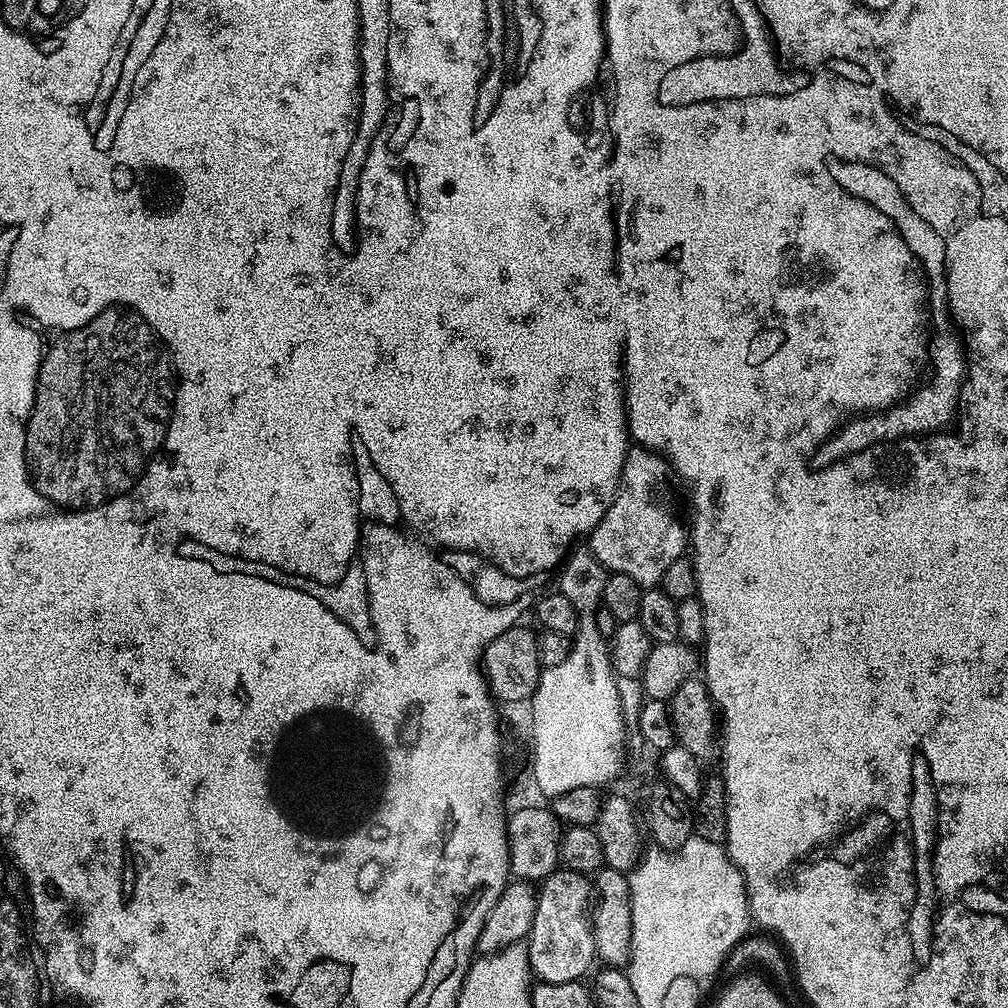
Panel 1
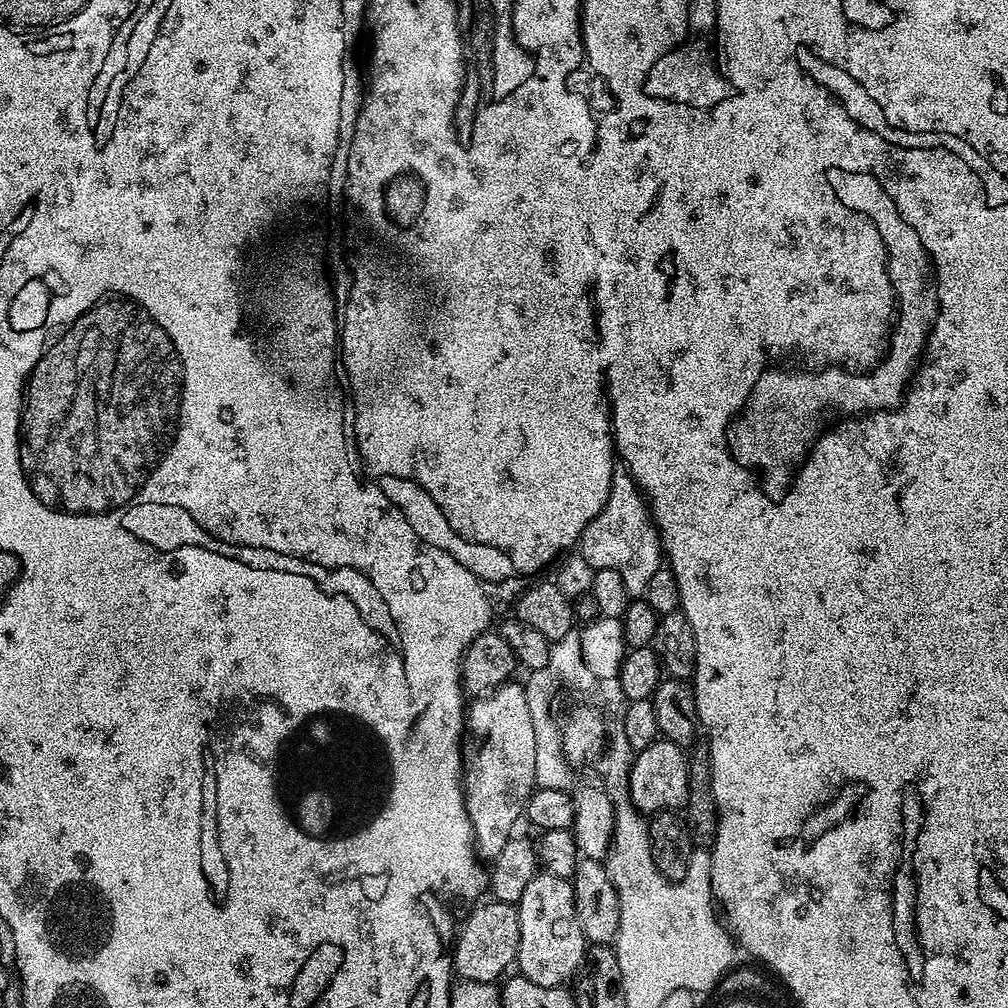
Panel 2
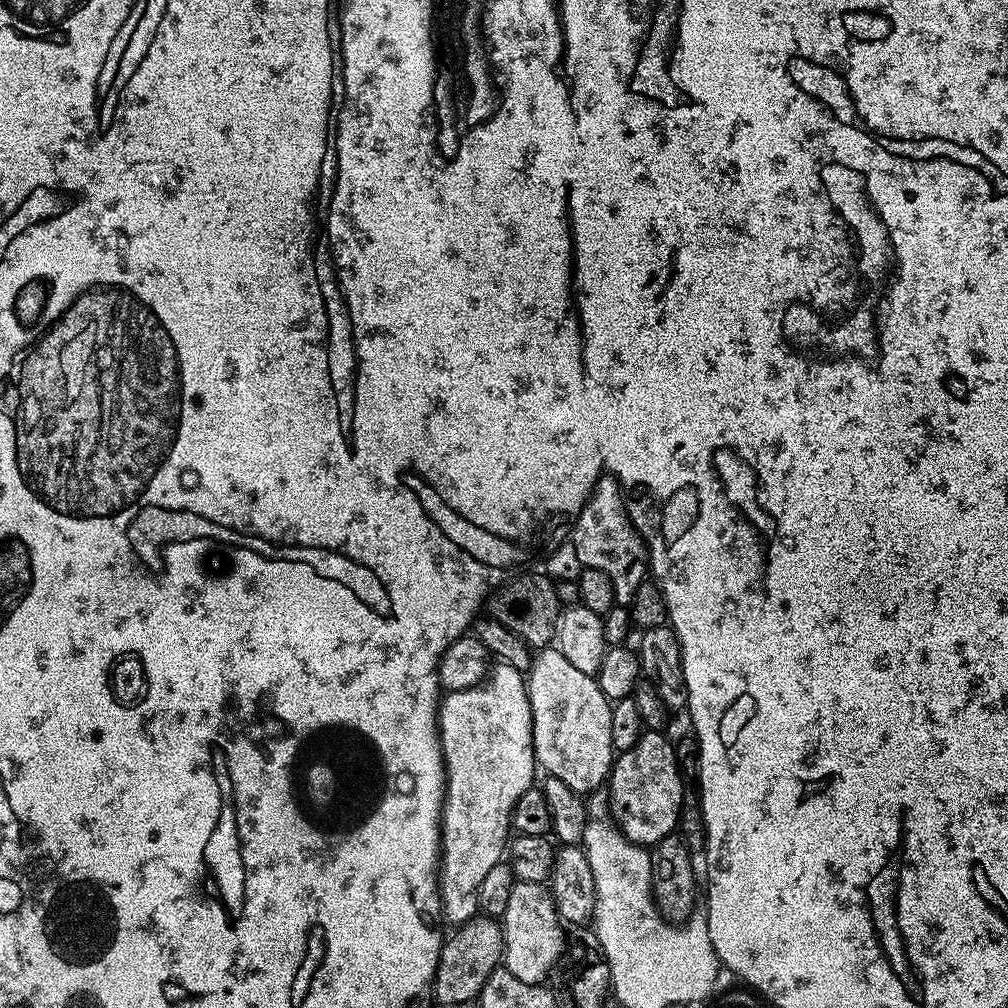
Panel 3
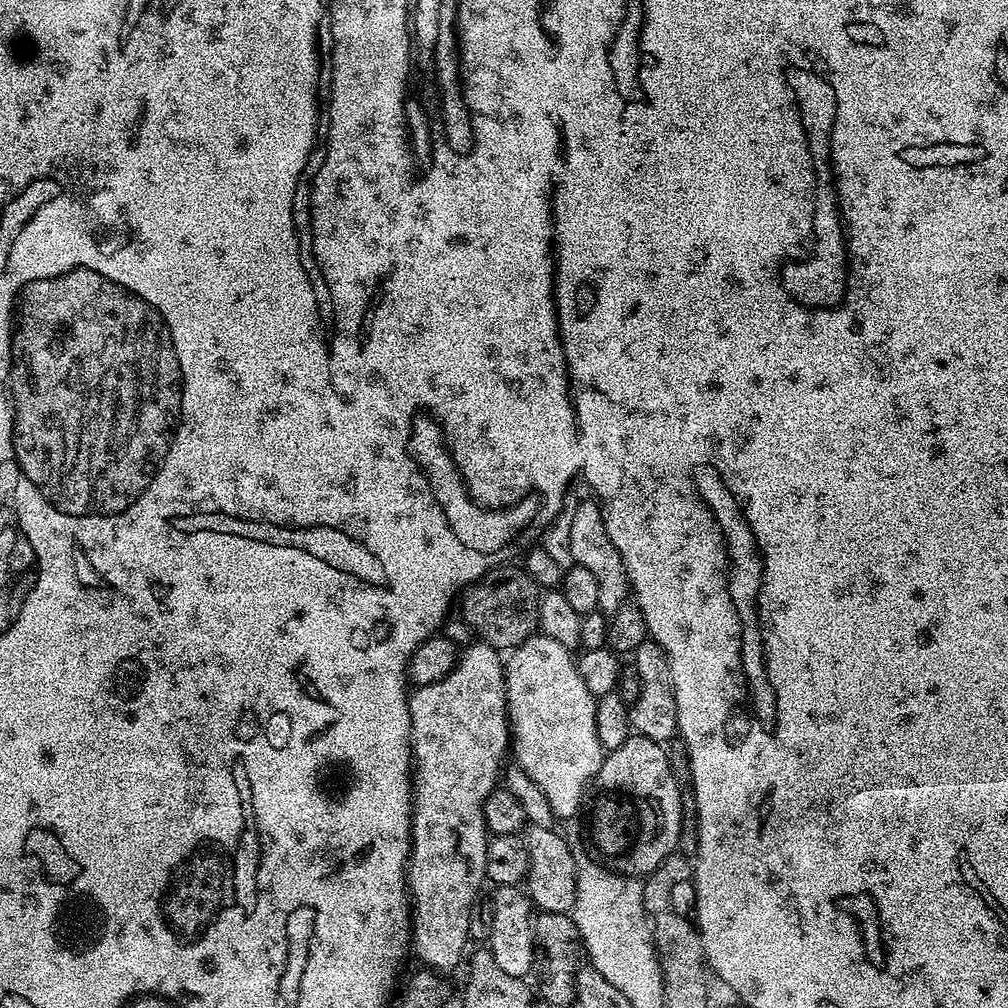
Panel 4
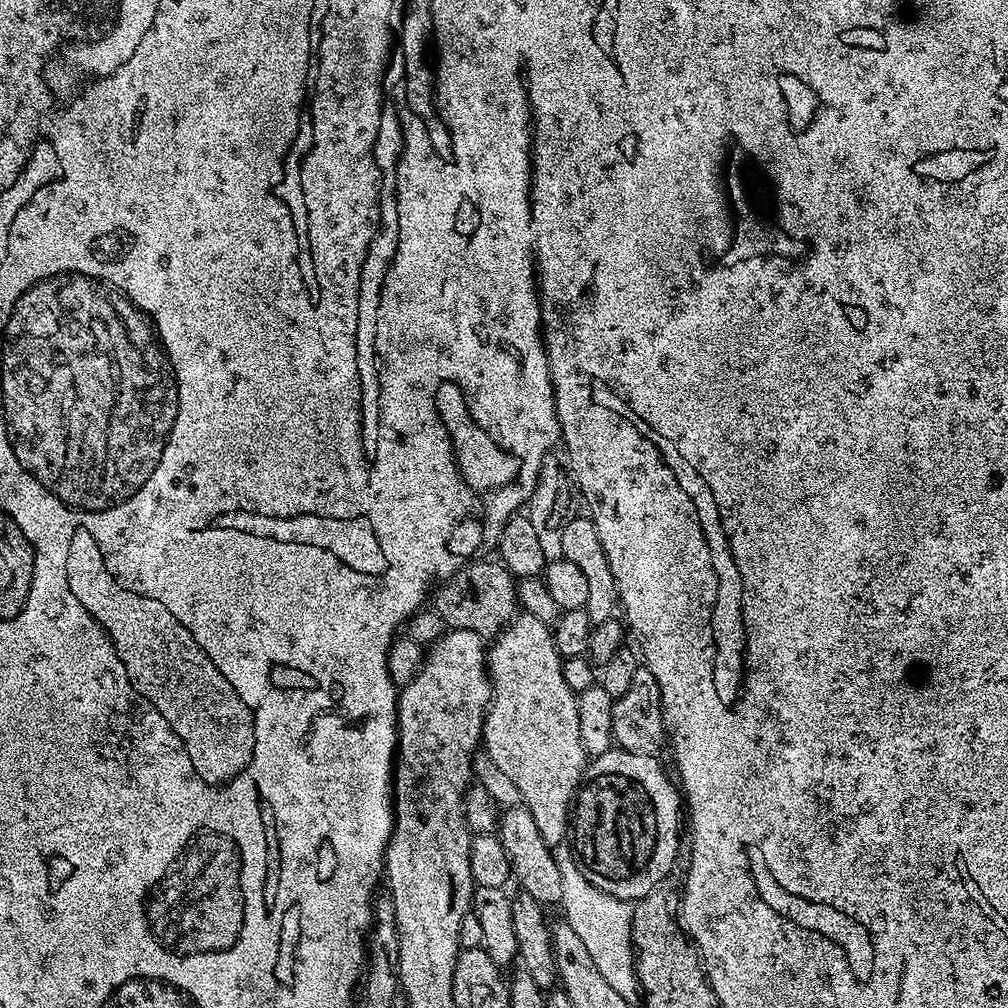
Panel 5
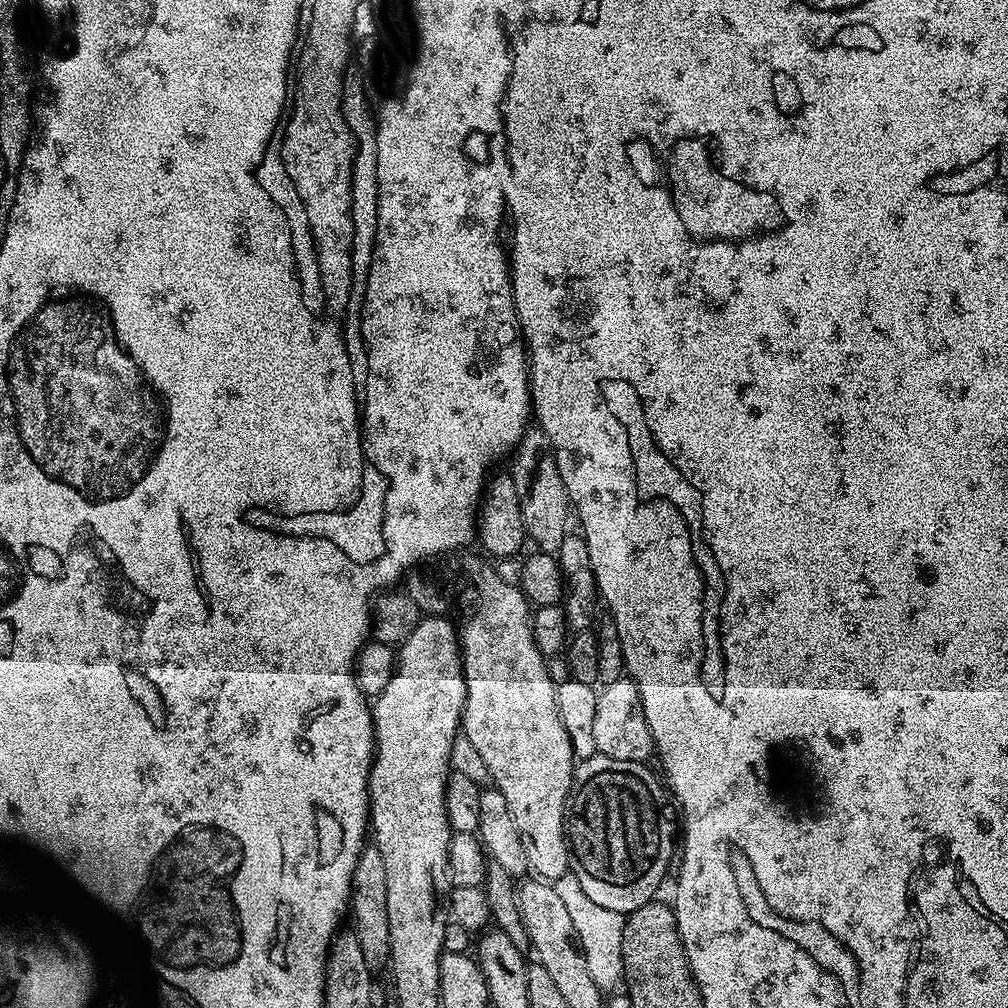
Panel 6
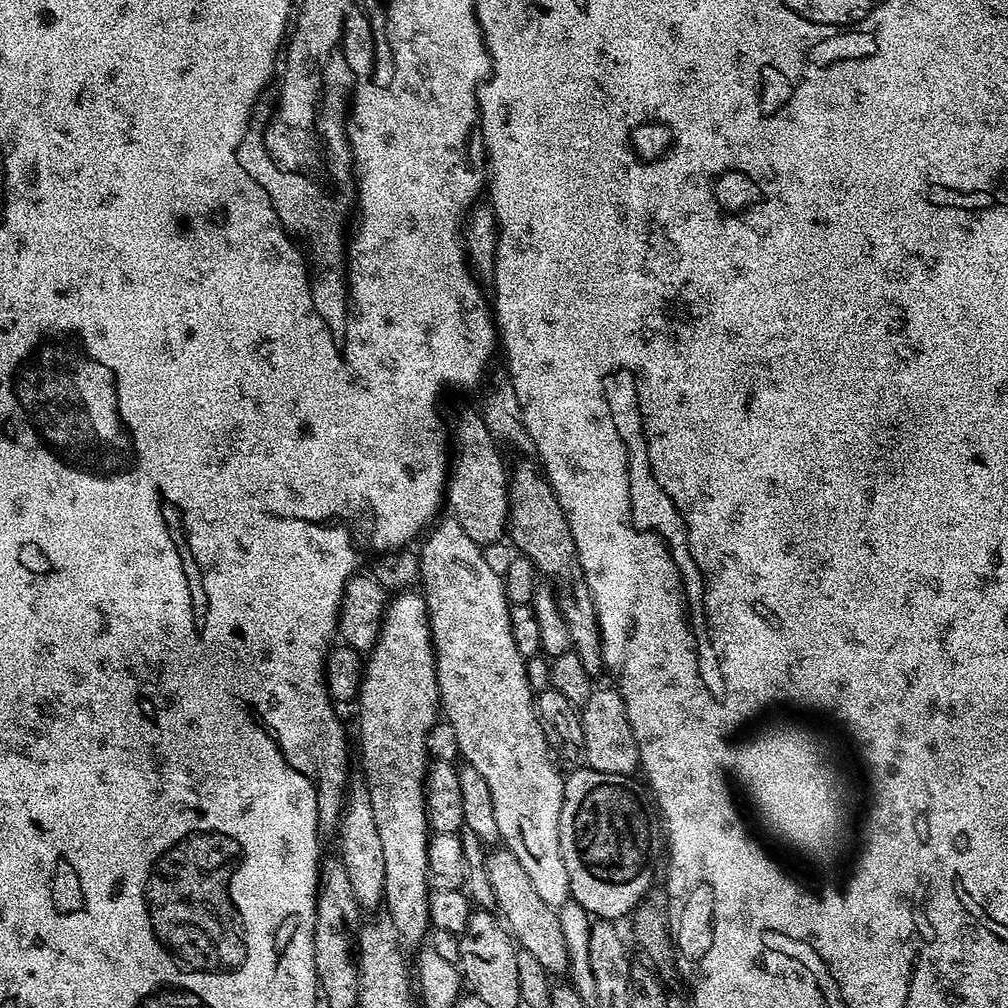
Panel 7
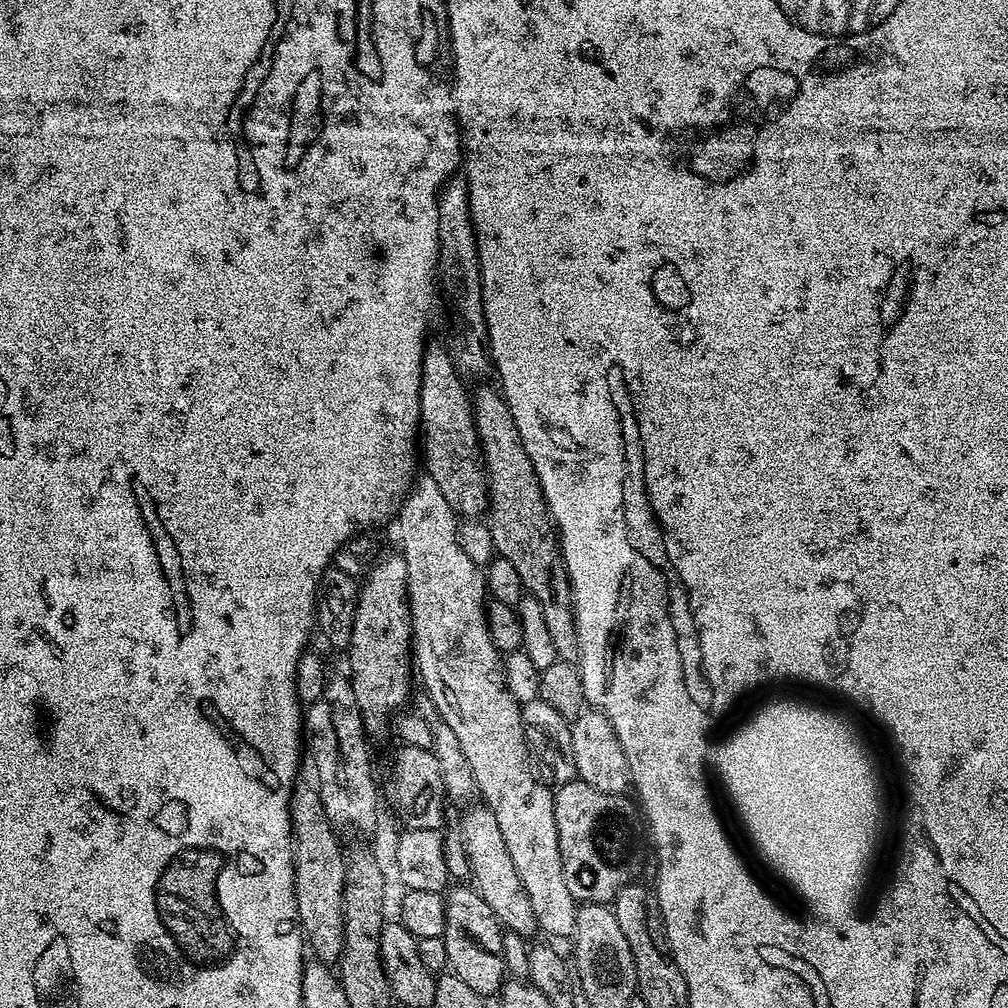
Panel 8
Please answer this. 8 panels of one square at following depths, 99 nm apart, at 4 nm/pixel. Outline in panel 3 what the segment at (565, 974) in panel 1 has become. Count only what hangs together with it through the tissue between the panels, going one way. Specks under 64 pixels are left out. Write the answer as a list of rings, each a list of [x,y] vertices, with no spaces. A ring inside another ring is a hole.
[[[516,880],[506,901],[502,917],[504,930],[503,967],[514,974],[521,982],[544,984],[548,971],[565,955],[566,928],[560,919],[560,911],[552,898],[551,891],[544,884]],[[564,928],[565,932],[564,932]]]

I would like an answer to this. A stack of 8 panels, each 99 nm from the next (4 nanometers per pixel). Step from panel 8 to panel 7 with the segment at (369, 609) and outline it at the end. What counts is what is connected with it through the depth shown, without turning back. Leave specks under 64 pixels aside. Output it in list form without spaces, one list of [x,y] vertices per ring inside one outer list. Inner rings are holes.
[[[416,590],[397,591],[388,601],[388,609],[384,612],[384,623],[380,625],[380,636],[371,652],[367,653],[366,663],[362,668],[362,679],[358,693],[358,705],[360,704],[360,764],[364,767],[363,783],[370,794],[370,806],[374,806],[374,822],[378,822],[378,838],[382,838],[382,855],[386,858],[386,882],[384,883],[384,904],[386,915],[392,919],[394,926],[400,935],[401,945],[419,945],[420,939],[427,937],[430,932],[428,919],[428,897],[430,895],[430,881],[428,879],[428,842],[430,829],[428,827],[428,809],[424,806],[424,790],[426,787],[426,773],[430,767],[428,755],[428,734],[438,723],[438,713],[441,711],[440,691],[438,690],[438,678],[436,677],[436,652],[432,648],[432,631],[428,621],[428,607],[423,595]]]

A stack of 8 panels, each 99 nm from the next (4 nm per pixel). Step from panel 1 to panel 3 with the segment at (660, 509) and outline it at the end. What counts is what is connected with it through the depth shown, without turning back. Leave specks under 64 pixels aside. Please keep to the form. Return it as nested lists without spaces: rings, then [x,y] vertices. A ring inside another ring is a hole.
[[[602,474],[596,480],[590,498],[576,515],[570,539],[574,550],[578,550],[578,562],[585,568],[602,570],[614,586],[616,603],[631,605],[638,586],[649,575],[648,549],[624,508],[624,493],[615,478]]]

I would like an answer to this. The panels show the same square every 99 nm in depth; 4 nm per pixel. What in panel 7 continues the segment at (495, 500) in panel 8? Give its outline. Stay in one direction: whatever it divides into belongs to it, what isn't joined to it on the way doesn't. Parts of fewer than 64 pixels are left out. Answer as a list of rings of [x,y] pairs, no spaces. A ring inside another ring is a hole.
[[[535,463],[520,464],[512,468],[508,482],[509,514],[507,535],[519,555],[530,558],[541,577],[552,580],[560,593],[554,599],[560,605],[560,613],[570,630],[571,647],[582,658],[586,674],[600,678],[606,669],[604,643],[600,640],[600,623],[594,606],[594,598],[584,580],[584,571],[570,534],[570,526],[554,490],[548,485],[541,469]]]

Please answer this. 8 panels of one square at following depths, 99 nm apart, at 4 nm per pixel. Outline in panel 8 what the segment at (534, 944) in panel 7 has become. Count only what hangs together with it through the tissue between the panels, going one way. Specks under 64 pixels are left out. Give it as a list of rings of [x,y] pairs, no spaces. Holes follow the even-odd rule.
[[[479,807],[470,809],[464,820],[459,821],[466,842],[466,858],[470,858],[471,883],[507,931],[531,937],[531,932],[535,933],[538,925],[534,906],[530,906],[530,894],[526,894],[526,886],[522,886],[522,878],[518,878],[518,870],[514,870],[514,858],[510,858],[510,850],[506,850],[498,818],[494,818],[488,807]]]

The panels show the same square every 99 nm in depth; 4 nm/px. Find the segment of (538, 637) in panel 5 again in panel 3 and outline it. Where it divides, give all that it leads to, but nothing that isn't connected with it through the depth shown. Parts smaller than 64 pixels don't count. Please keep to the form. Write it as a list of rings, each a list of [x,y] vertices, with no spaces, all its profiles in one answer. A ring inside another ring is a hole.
[[[547,646],[533,655],[526,673],[526,683],[532,711],[532,745],[537,765],[547,775],[561,780],[571,792],[587,794],[601,787],[607,781],[614,763],[610,738],[612,704],[606,694],[602,694],[595,676],[582,674],[582,670],[577,670],[567,658],[562,658],[559,648]]]

